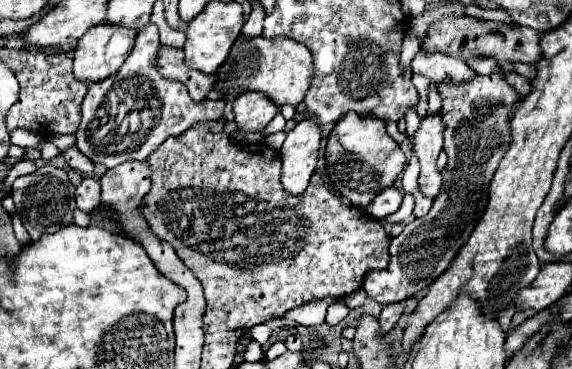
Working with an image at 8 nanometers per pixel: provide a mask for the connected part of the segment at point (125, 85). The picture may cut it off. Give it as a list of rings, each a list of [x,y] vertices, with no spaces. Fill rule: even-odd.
[[[147,24],[145,30],[137,34],[135,46],[121,70],[89,86],[81,104],[81,124],[75,132],[75,146],[91,162],[115,168],[125,160],[145,160],[169,136],[183,134],[197,122],[219,120],[223,116],[223,100],[203,100],[197,104],[189,98],[181,82],[165,80],[157,74],[153,58],[157,58],[159,44],[157,26]],[[121,104],[125,104],[125,114],[121,114]]]

